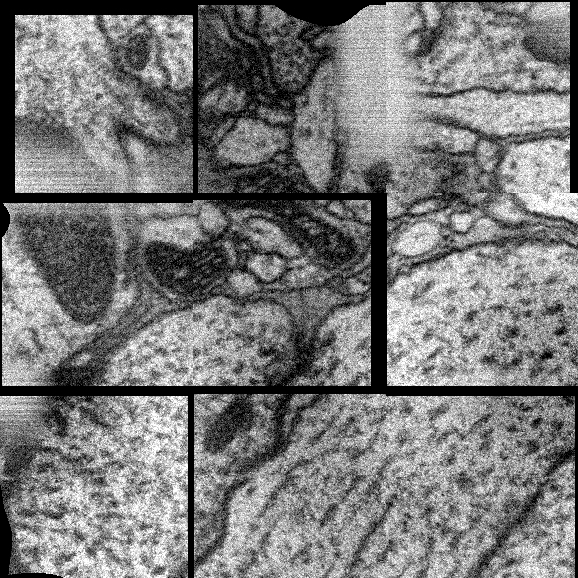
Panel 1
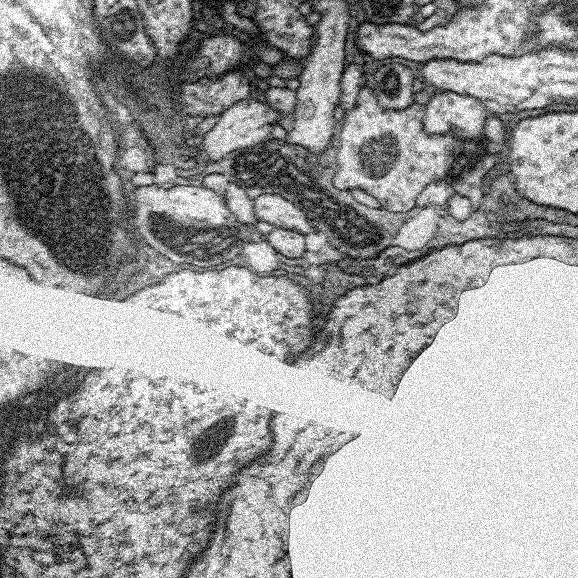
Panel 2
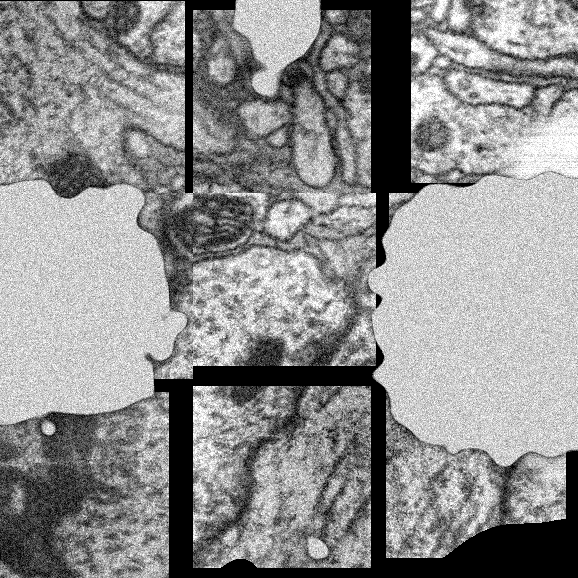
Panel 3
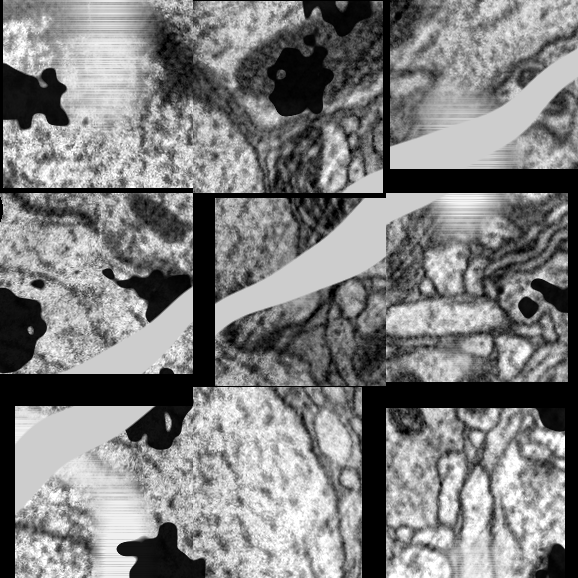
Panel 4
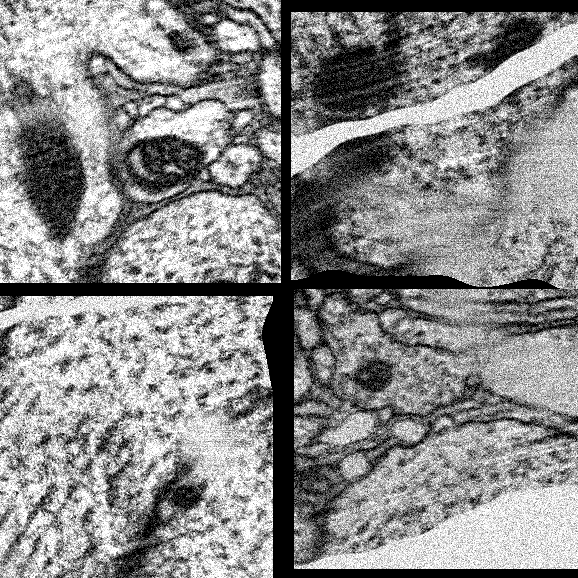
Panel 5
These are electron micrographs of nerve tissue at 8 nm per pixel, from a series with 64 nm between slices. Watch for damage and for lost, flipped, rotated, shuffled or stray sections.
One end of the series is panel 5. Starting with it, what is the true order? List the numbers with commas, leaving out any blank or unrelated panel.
5, 3, 4, 1, 2

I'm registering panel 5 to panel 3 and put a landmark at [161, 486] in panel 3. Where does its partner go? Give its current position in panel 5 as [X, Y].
[420, 159]

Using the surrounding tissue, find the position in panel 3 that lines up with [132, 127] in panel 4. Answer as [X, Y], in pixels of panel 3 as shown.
[144, 423]

